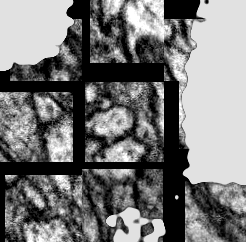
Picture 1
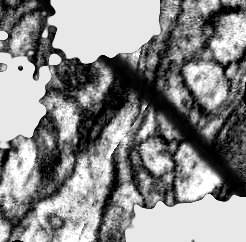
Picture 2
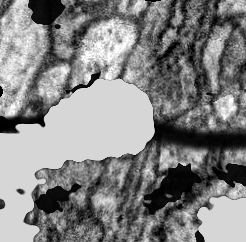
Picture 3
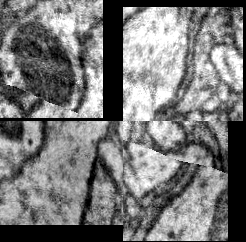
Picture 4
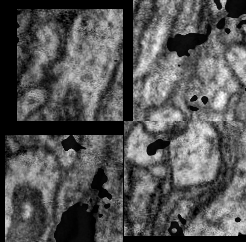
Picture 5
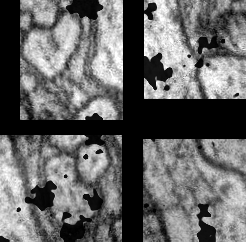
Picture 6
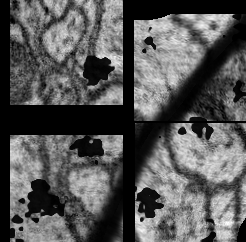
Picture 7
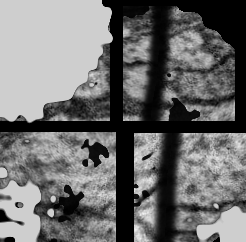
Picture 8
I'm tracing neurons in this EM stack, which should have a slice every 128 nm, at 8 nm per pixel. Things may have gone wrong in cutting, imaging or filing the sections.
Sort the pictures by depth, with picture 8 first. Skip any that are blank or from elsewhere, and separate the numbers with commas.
8, 6, 7, 4, 2, 5, 3, 1

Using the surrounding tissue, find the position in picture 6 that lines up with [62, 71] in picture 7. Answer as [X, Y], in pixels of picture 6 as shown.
[46, 88]

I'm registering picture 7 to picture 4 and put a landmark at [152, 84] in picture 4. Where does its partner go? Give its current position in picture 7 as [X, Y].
[156, 97]

